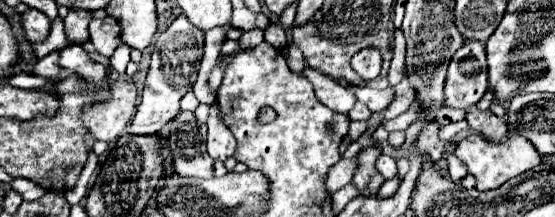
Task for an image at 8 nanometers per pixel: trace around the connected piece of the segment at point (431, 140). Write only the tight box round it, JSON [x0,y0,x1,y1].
[419,124,445,162]

